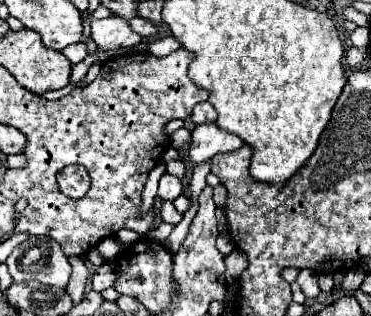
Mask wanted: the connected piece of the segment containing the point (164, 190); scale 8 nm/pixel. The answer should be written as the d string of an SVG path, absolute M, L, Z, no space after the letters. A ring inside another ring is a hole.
M166 172L166 174L160 178L158 196L160 196L162 200L176 200L180 194L182 194L182 182L180 182L180 178Z

